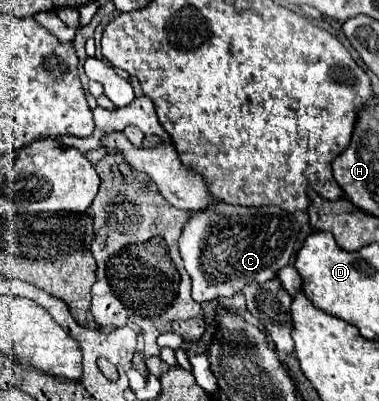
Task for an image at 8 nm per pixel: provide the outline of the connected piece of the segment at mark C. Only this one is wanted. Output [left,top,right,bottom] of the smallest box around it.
[179,200,297,302]

